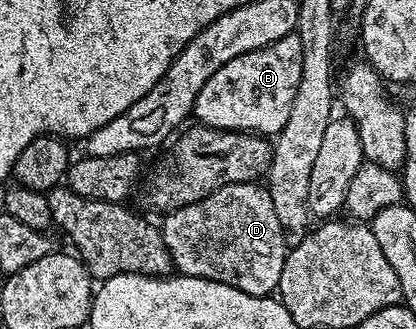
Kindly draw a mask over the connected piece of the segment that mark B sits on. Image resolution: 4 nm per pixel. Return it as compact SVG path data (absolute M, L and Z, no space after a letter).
M296 34L280 38L280 42L272 42L260 50L240 54L240 58L232 58L232 62L220 66L220 70L204 82L200 94L196 94L193 119L198 119L195 121L199 125L225 132L252 132L267 138L277 137L284 122L288 122L288 110L292 110L296 86L300 86L303 62L304 46Z

